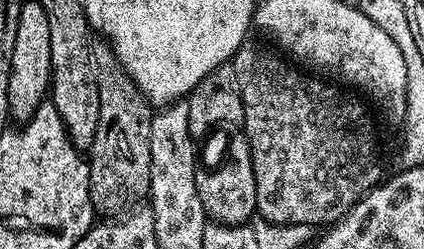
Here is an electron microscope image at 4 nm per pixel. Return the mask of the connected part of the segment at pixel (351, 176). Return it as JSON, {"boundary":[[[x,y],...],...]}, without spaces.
{"boundary":[[[246,44],[237,49],[231,59],[243,100],[243,133],[249,141],[255,168],[257,214],[279,225],[309,224],[325,228],[338,222],[360,198],[382,181],[373,118],[365,111],[364,101],[356,102],[351,95],[309,74],[300,74],[292,61],[277,54],[261,46]]]}

